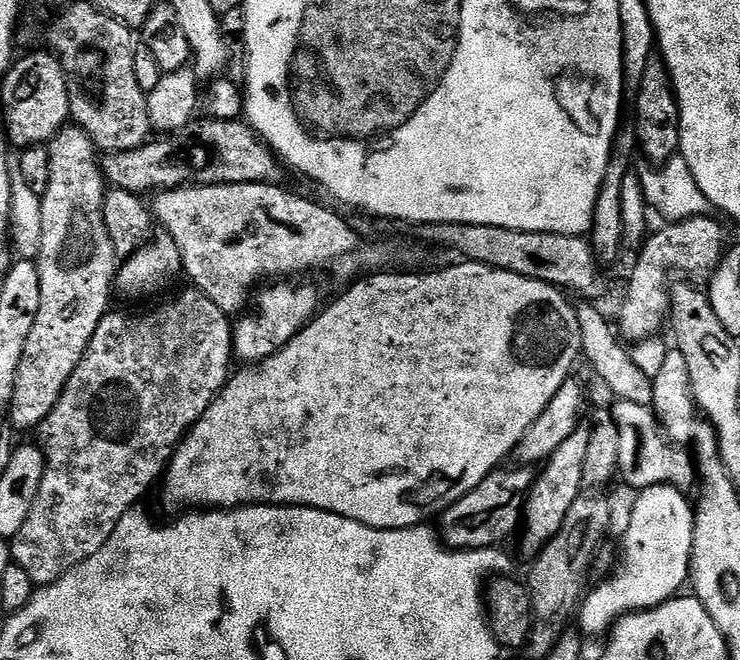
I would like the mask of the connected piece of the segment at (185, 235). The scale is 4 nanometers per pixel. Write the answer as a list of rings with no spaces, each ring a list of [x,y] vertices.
[[[189,183],[179,188],[157,191],[154,196],[156,201],[151,201],[150,208],[159,227],[174,238],[178,246],[183,275],[188,275],[193,280],[189,281],[196,291],[206,294],[206,298],[210,298],[210,302],[214,302],[218,310],[229,314],[243,313],[249,307],[250,297],[263,276],[296,278],[299,277],[296,276],[299,272],[312,272],[315,268],[324,268],[327,264],[350,255],[356,248],[355,230],[338,213],[331,212],[330,209],[323,208],[304,196],[295,196],[284,188],[276,187],[280,186],[275,183]]]

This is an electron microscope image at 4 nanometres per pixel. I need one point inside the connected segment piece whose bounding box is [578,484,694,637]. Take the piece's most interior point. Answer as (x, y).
(658, 538)

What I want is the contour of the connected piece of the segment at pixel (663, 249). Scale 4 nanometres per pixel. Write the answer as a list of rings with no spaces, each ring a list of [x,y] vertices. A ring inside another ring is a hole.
[[[711,215],[695,216],[689,220],[665,223],[661,232],[656,232],[643,241],[639,249],[640,257],[632,268],[632,277],[628,280],[628,289],[624,292],[624,301],[620,304],[620,324],[618,332],[625,341],[644,340],[652,336],[660,327],[665,327],[670,312],[670,279],[668,275],[679,264],[692,264],[696,276],[711,277],[724,259],[724,228]]]

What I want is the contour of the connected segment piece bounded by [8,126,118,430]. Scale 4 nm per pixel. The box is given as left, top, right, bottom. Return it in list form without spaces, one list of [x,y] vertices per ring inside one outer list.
[[[65,126],[53,140],[48,141],[46,147],[50,160],[50,182],[46,182],[46,190],[40,198],[42,240],[34,261],[38,270],[40,301],[38,318],[34,318],[34,326],[30,326],[30,338],[26,338],[22,358],[18,362],[12,403],[8,405],[13,429],[39,429],[41,422],[50,414],[50,410],[58,406],[58,398],[62,398],[62,390],[70,374],[74,374],[78,362],[82,362],[94,338],[94,330],[98,330],[102,318],[110,311],[108,299],[111,298],[112,292],[114,296],[118,271],[116,247],[104,221],[106,181],[104,173],[100,170],[101,157],[98,155],[96,145],[83,128]]]

